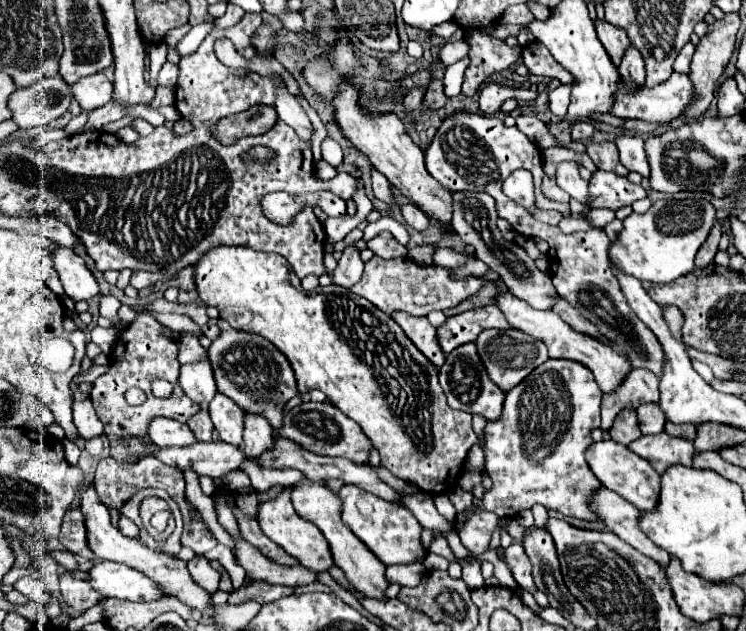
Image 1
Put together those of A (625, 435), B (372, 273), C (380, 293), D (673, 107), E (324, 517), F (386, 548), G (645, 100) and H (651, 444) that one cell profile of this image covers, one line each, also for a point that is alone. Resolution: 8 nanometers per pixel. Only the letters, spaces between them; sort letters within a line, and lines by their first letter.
A
B C
D G
E
F
H

